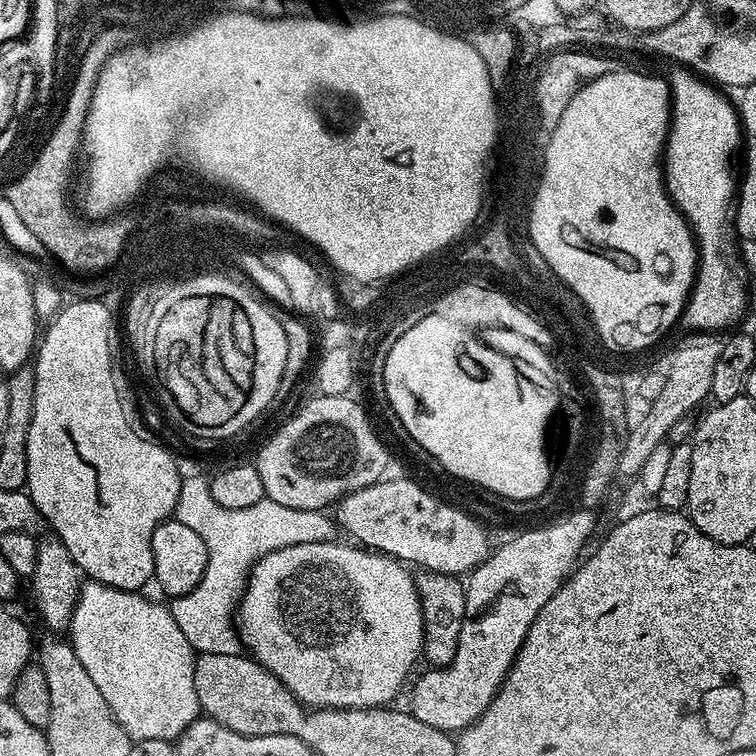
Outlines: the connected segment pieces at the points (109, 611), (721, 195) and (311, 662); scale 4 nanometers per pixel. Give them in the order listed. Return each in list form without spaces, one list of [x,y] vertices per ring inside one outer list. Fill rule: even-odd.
[[[88,580],[81,583],[80,593],[77,594],[77,604],[73,608],[72,621],[70,623],[70,643],[72,649],[78,654],[82,666],[86,666],[86,674],[90,674],[90,679],[94,681],[94,686],[98,686],[98,691],[102,693],[102,698],[106,698],[106,706],[114,714],[114,718],[122,726],[122,730],[127,734],[129,740],[149,740],[158,738],[159,740],[175,741],[177,736],[186,730],[190,722],[194,722],[201,715],[200,703],[198,702],[198,690],[194,690],[194,666],[196,665],[197,653],[190,646],[186,634],[178,630],[178,622],[174,622],[171,607],[155,604],[152,600],[147,600],[140,592],[123,592],[117,588],[111,588],[109,584],[100,584],[97,580]]]
[[[676,68],[669,75],[670,127],[666,141],[666,155],[662,160],[662,171],[666,177],[668,194],[672,203],[680,209],[688,221],[694,239],[698,245],[698,263],[696,278],[692,282],[692,291],[684,304],[682,324],[692,328],[693,333],[723,333],[723,328],[735,329],[744,311],[748,308],[748,272],[740,261],[738,253],[732,249],[728,236],[724,233],[724,223],[730,220],[730,205],[734,200],[734,180],[732,184],[732,155],[742,144],[742,126],[735,107],[727,97],[713,85],[698,77],[686,68]]]
[[[335,539],[322,542],[302,542],[294,546],[286,546],[282,550],[274,550],[257,560],[252,571],[248,573],[248,582],[244,586],[244,594],[238,605],[238,635],[240,643],[250,653],[252,659],[257,660],[274,678],[282,682],[298,698],[301,704],[309,709],[313,708],[379,708],[388,706],[400,692],[404,683],[409,683],[413,675],[412,667],[416,659],[421,659],[424,650],[424,615],[420,605],[420,594],[417,581],[407,572],[401,561],[392,556],[385,556],[382,552],[374,552],[355,543],[336,544]]]

